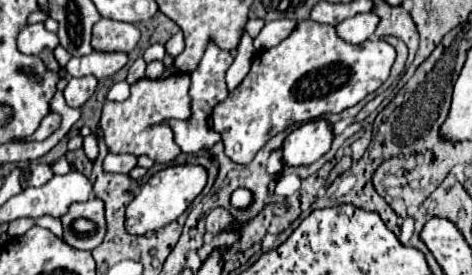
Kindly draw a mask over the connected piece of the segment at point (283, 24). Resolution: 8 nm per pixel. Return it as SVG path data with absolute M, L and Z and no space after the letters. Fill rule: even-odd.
M279 19L273 23L265 23L263 31L255 37L255 49L263 51L269 47L275 47L283 39L287 39L295 29L297 29L297 23L293 19Z

